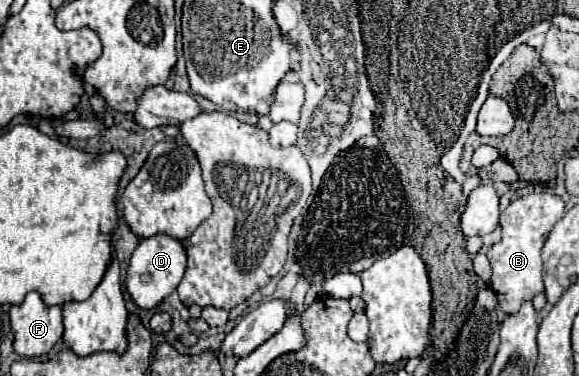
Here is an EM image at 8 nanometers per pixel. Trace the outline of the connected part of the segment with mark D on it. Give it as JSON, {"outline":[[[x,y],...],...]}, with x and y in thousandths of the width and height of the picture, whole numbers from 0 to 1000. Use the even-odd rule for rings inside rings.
{"outline":[[[261,628],[250,633],[230,670],[226,702],[219,713],[216,766],[226,782],[226,798],[244,824],[261,824],[275,814],[309,755],[320,723],[320,660],[309,638],[295,628]]]}

